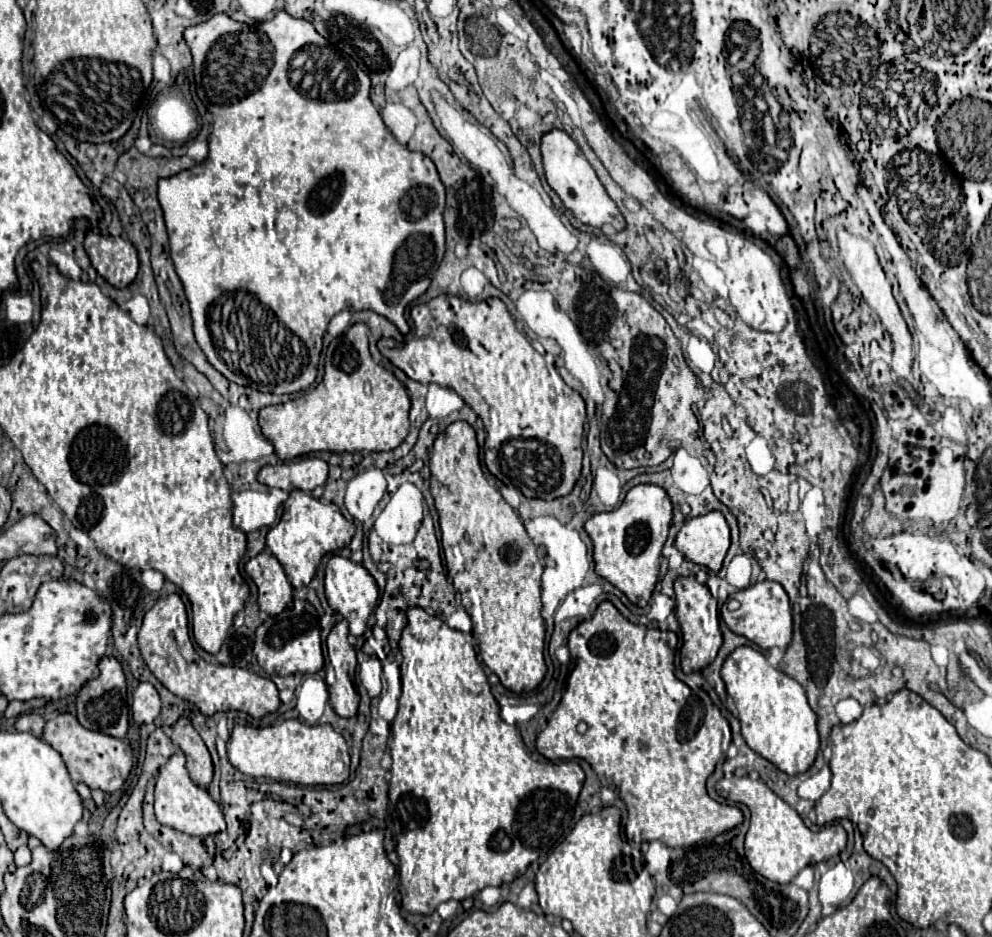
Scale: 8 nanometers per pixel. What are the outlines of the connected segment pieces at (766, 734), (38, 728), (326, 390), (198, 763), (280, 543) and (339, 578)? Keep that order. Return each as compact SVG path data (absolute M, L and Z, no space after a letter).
M739 646L727 656L721 668L721 678L727 694L737 706L741 734L747 746L789 776L805 774L815 762L819 734L817 716L807 704L803 686L791 676L773 668L761 652L749 646Z
M21 714L15 722L15 730L19 732L33 732L35 736L41 736L43 734L43 726L45 726L45 720L39 716L39 714Z
M357 322L329 344L325 356L325 376L315 390L285 404L261 408L259 426L273 442L275 454L281 460L293 460L311 452L383 452L397 448L405 440L409 432L409 396L391 371L373 362L367 346L367 330L369 328L363 322Z
M179 718L173 724L171 742L185 752L187 770L191 774L191 780L201 788L207 788L211 778L213 778L213 762L211 762L211 756L207 752L205 742L195 732L189 718Z
M293 490L287 502L283 504L283 516L279 524L273 526L267 534L267 546L281 562L293 588L299 590L311 582L321 558L327 552L335 552L349 546L353 534L355 534L355 526L349 520L345 520L345 516L335 504L323 504L311 494Z
M331 556L325 568L325 596L329 606L349 622L349 632L353 636L361 636L367 628L367 618L377 604L379 590L373 576L361 564L355 564L343 556Z

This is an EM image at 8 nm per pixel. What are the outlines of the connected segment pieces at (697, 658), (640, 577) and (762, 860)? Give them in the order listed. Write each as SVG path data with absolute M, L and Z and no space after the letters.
M689 576L675 580L675 601L675 616L683 632L681 670L685 674L691 674L709 666L721 648L723 638L719 626L718 600L711 596L705 584L699 584L693 576Z
M639 484L631 488L617 510L593 514L585 522L585 532L593 540L595 572L617 586L633 604L647 606L659 578L661 548L673 520L673 504L669 494L655 484Z
M733 776L733 778L721 778L715 784L715 790L725 800L745 804L751 812L749 830L745 836L745 858L749 860L751 868L765 876L771 882L793 882L793 878L799 874L801 868L807 864L817 864L821 860L827 860L835 854L839 854L847 844L847 833L840 824L822 827L819 832L811 832L801 816L785 802L781 800L773 790L767 788L761 780L751 780L749 776Z

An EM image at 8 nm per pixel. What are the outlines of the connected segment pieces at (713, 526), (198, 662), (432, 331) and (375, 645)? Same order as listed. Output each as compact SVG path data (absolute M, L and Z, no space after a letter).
M709 512L705 516L685 520L675 538L675 548L687 560L701 564L713 572L721 570L729 544L729 524L721 512Z
M179 594L159 598L145 614L139 630L139 650L153 676L173 694L193 702L201 714L241 710L253 718L263 718L279 708L279 691L273 680L235 665L209 664L193 648L187 628L187 612Z
M441 294L441 296L433 298L433 300L427 302L427 304L413 306L413 308L411 308L411 318L413 318L413 322L415 322L413 338L411 338L411 340L405 340L405 342L395 342L392 338L379 340L379 342L377 342L379 352L381 352L387 360L391 360L391 364L395 364L397 368L401 368L411 380L421 382L421 384L439 384L439 386L443 386L443 388L451 388L451 390L455 390L455 392L475 410L475 414L483 420L485 432L487 432L487 438L485 438L485 466L487 466L487 470L489 470L495 478L499 478L505 486L513 486L513 488L521 490L523 496L527 496L527 498L553 500L553 498L567 496L567 494L573 490L577 478L581 476L581 456L583 456L583 452L581 452L581 440L583 440L583 424L586 422L587 414L586 404L583 402L583 398L581 398L573 388L569 388L563 381L555 367L554 356L544 349L555 346L555 344L557 344L556 341L546 339L546 337L542 337L542 339L531 339L533 345L531 346L529 340L525 340L525 336L517 330L515 320L511 318L511 314L507 312L505 304L503 304L499 298L487 298L487 300L483 300L483 302L469 302L469 300L463 300L463 298L459 298L459 296Z
M375 625L371 628L372 635L367 638L367 643L371 646L374 651L374 655L384 660L390 652L390 645L385 629Z

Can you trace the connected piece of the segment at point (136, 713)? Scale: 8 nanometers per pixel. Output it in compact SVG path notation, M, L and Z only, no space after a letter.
M141 682L135 688L131 712L133 712L133 722L137 726L141 726L145 722L153 722L159 716L159 712L161 712L161 700L159 700L157 690L149 682Z

